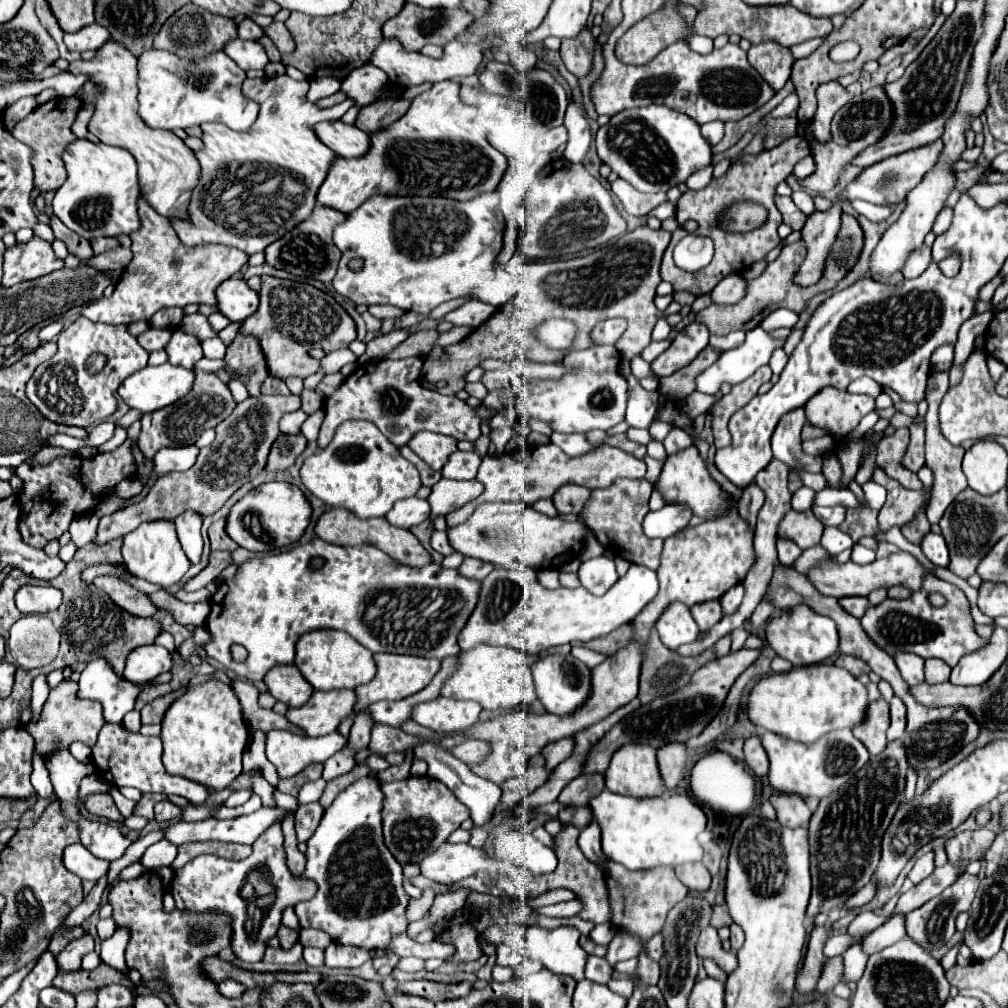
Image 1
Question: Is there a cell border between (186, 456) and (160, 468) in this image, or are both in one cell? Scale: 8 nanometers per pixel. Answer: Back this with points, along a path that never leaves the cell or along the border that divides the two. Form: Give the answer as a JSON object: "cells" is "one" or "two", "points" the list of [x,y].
{"cells":"one","points":[[164,461]]}

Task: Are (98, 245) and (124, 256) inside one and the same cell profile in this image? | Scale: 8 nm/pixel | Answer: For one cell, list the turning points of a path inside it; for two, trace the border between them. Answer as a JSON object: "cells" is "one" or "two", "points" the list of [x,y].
{"cells":"two","points":[[94,254],[99,255],[114,248],[120,248],[120,246]]}

